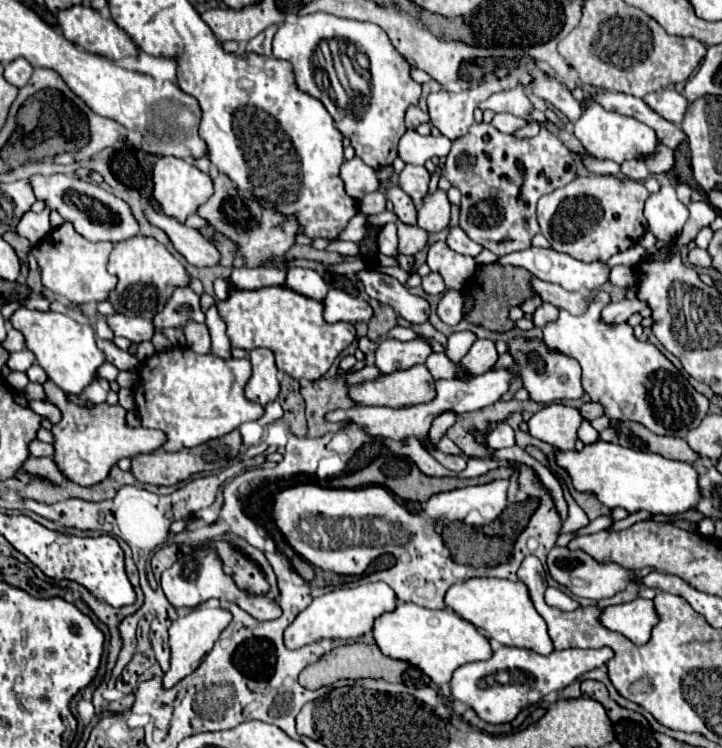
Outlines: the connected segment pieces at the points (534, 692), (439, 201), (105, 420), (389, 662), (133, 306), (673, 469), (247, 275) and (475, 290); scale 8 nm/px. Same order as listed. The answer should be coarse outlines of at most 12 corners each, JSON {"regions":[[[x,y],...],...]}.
{"regions":[[[498,647],[450,679],[490,725],[604,665],[610,647]],[[446,191],[426,197],[418,211],[418,227],[428,235],[450,225]],[[60,389],[52,427],[60,473],[92,487],[164,433],[126,427],[120,405],[72,405]],[[376,645],[336,647],[300,673],[306,689],[338,679],[402,683],[408,663]],[[144,235],[116,243],[108,271],[118,313],[152,319],[190,285],[182,263]],[[602,439],[556,449],[576,491],[628,513],[698,503],[692,465]],[[240,267],[230,279],[238,289],[284,285],[286,269]],[[480,265],[464,319],[488,331],[516,327],[508,311],[534,297],[522,267]]]}

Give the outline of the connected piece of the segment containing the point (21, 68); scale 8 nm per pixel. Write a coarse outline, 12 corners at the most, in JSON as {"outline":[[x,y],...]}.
{"outline":[[14,59],[4,67],[4,77],[24,87],[32,75],[26,59]]}

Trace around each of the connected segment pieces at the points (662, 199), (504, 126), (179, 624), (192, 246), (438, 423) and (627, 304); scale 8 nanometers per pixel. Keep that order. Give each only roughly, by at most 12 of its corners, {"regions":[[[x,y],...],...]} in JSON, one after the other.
{"regions":[[[666,183],[646,201],[644,217],[658,241],[674,241],[688,209]],[[496,113],[490,121],[502,133],[512,133],[528,121],[510,113]],[[194,609],[170,627],[162,687],[190,675],[210,653],[230,613]],[[146,205],[174,249],[196,267],[220,265],[218,249],[202,235]],[[452,409],[434,417],[428,437],[434,445],[456,423]],[[620,301],[602,309],[606,323],[624,323],[644,301]]]}

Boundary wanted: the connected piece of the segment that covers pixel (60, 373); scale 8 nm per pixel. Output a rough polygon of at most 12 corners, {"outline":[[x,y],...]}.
{"outline":[[18,307],[48,379],[66,393],[92,383],[104,353],[94,329],[68,315]]}

